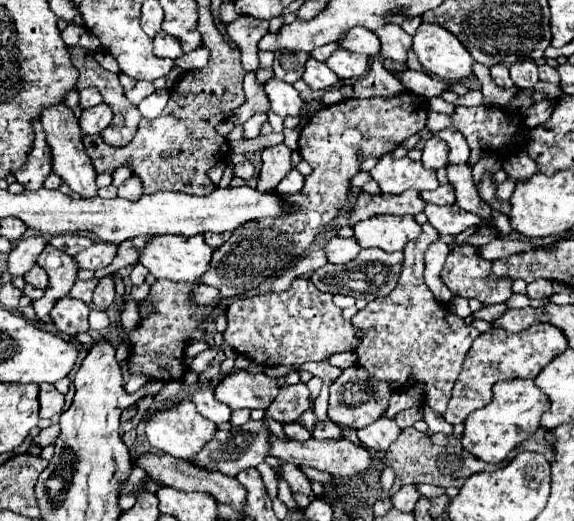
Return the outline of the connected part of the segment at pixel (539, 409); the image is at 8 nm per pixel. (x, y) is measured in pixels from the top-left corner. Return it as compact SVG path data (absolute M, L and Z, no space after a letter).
M532 380L496 382L492 402L464 420L462 446L478 460L500 464L520 442L524 442L524 438L528 438L528 434L534 434L540 428L538 420L544 410L548 410L548 398L544 398L542 390L536 390Z

